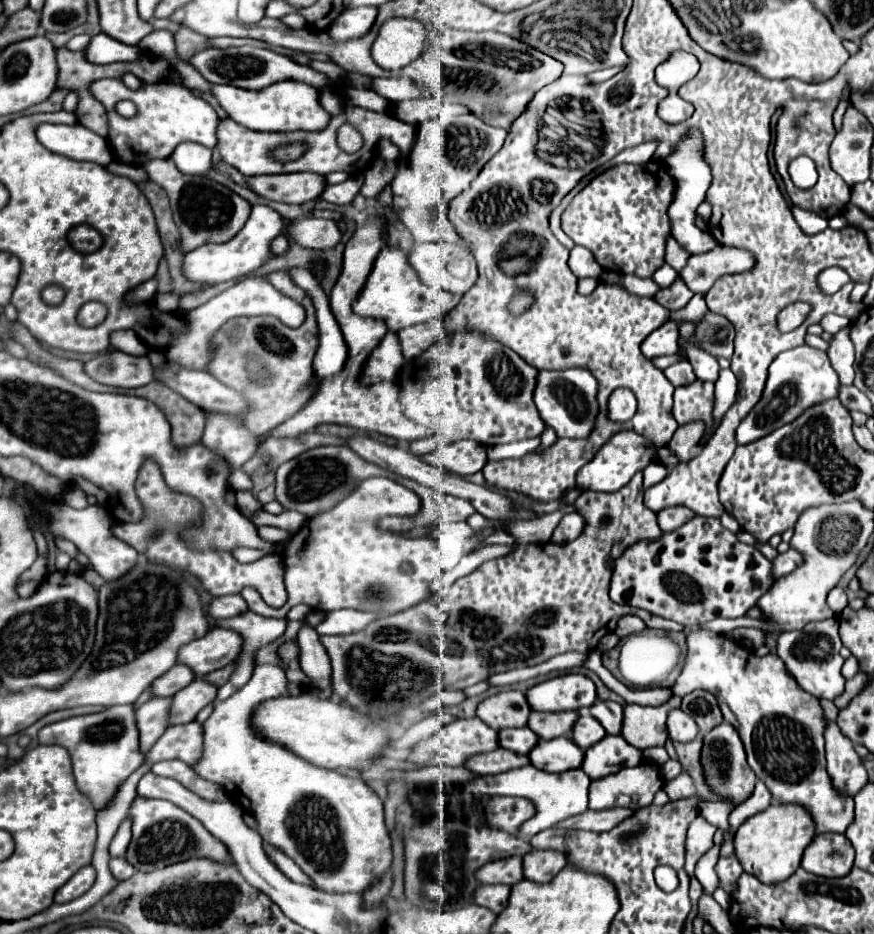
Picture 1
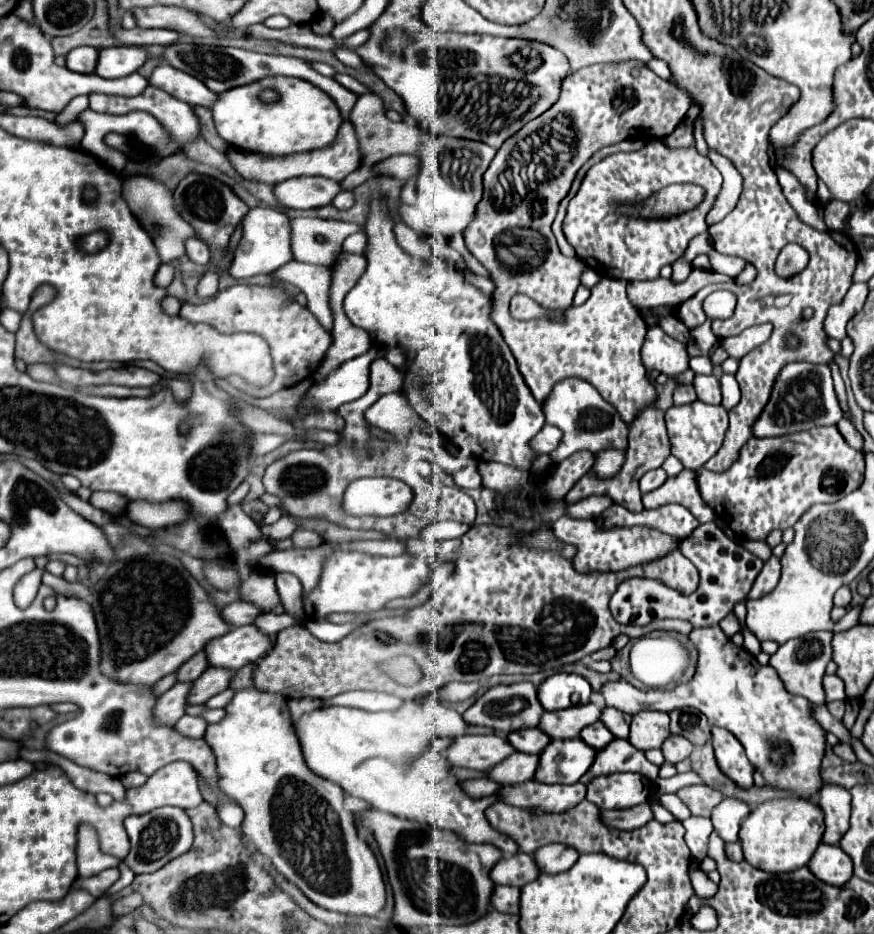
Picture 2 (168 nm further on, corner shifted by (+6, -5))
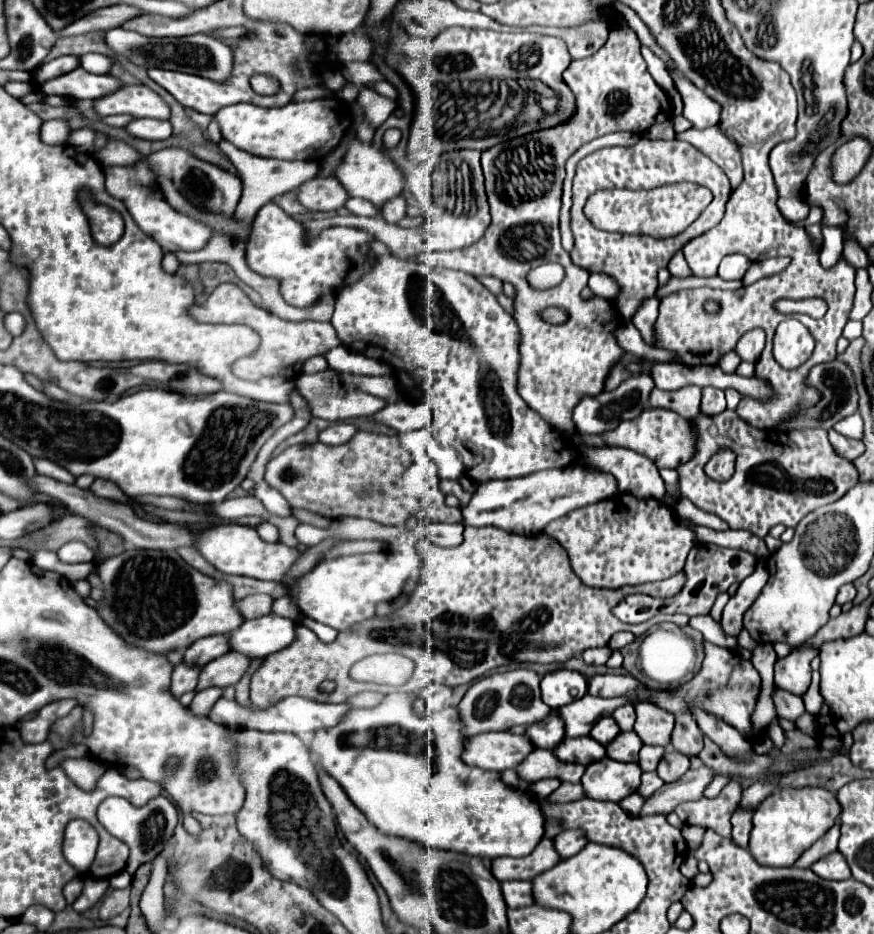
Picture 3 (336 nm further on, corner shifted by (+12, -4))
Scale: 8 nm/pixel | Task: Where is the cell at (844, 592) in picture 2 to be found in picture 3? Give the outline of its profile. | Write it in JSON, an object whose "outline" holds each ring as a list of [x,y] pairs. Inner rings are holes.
{"outline":[[[844,584],[842,588],[840,588],[840,592],[838,592],[838,596],[836,596],[836,604],[846,604],[846,602],[852,602],[854,600],[854,596],[856,596],[856,590],[854,590],[854,586],[852,584]]]}

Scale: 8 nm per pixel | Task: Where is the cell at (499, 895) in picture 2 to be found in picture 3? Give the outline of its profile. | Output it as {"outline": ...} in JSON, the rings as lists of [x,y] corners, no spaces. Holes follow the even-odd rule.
{"outline":[[[502,882],[502,894],[510,910],[532,904],[532,884],[530,882]]]}

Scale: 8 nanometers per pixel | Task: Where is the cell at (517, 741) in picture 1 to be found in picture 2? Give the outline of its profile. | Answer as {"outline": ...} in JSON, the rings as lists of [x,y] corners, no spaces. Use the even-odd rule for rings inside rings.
{"outline":[[[534,727],[534,729],[520,729],[520,731],[512,731],[508,735],[508,741],[516,747],[516,751],[522,753],[542,753],[544,747],[550,743],[550,737]]]}

